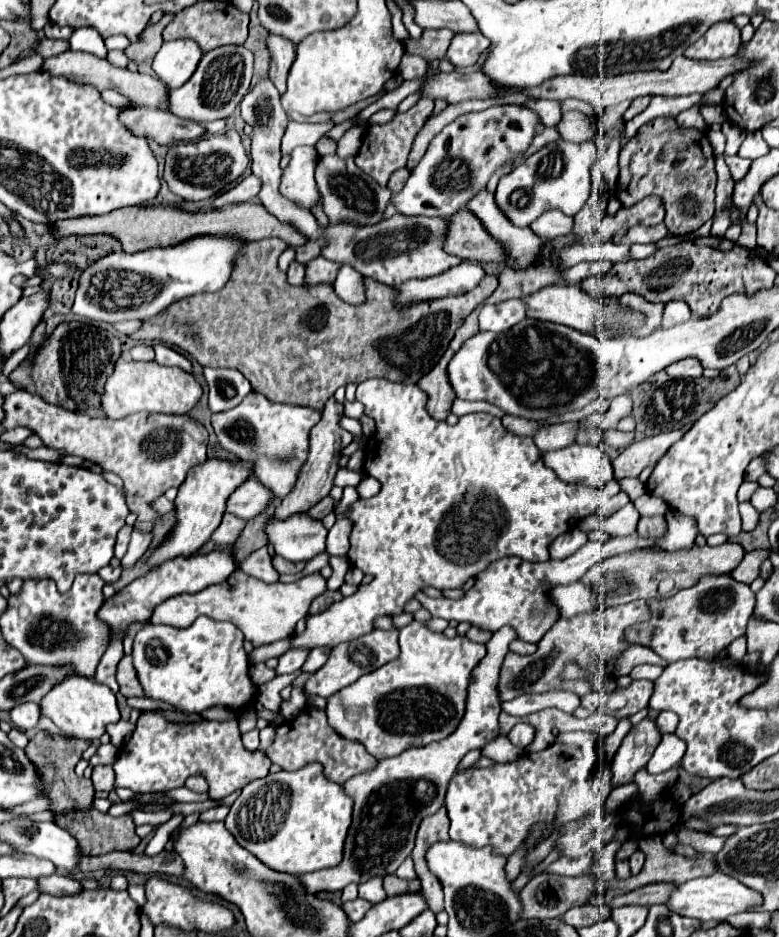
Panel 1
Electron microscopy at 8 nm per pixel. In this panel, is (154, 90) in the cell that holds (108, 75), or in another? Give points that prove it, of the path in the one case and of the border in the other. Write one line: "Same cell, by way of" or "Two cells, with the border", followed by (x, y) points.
Same cell, by way of (131, 83)

